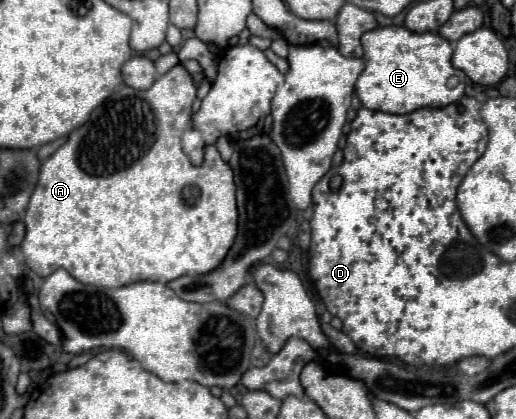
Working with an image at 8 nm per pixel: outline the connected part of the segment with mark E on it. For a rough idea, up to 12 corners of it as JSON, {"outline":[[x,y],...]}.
{"outline":[[386,26],[360,38],[364,108],[408,114],[464,96],[452,46]]}

